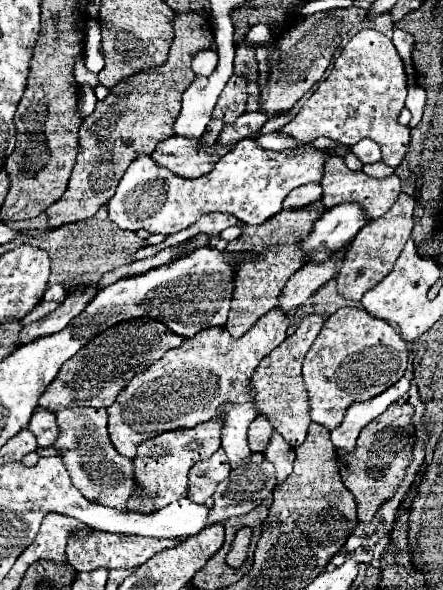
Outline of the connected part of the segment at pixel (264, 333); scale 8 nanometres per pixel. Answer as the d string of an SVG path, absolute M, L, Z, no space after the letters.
M282 310L268 312L254 324L242 338L232 338L226 328L206 328L206 332L198 332L194 340L184 340L180 348L166 352L156 364L152 364L148 370L134 376L134 380L118 394L116 402L108 408L108 436L114 448L126 456L134 458L140 442L158 436L162 432L170 430L182 430L182 428L194 428L202 422L208 422L212 418L224 416L224 428L222 428L222 448L226 450L230 464L236 468L238 464L250 462L250 448L246 444L246 430L256 414L256 402L254 402L254 388L250 386L250 378L254 370L258 368L260 360L266 358L276 346L280 346L286 340L288 330L288 316Z

